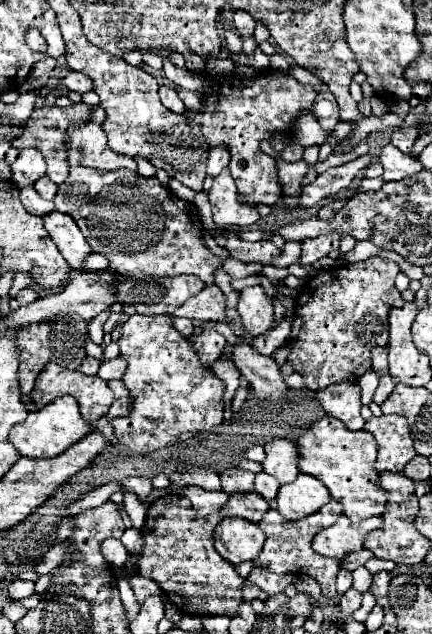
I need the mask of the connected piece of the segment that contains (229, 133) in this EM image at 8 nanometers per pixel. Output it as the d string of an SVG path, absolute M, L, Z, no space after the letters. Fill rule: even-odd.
M259 71L253 79L241 79L235 73L227 77L207 77L209 89L203 93L201 111L185 109L185 115L201 125L201 133L209 147L225 145L231 154L229 173L237 183L239 195L251 205L275 205L283 197L277 165L269 165L269 155L261 150L260 142L269 141L277 133L291 133L299 113L311 113L317 87L301 85L285 71Z

